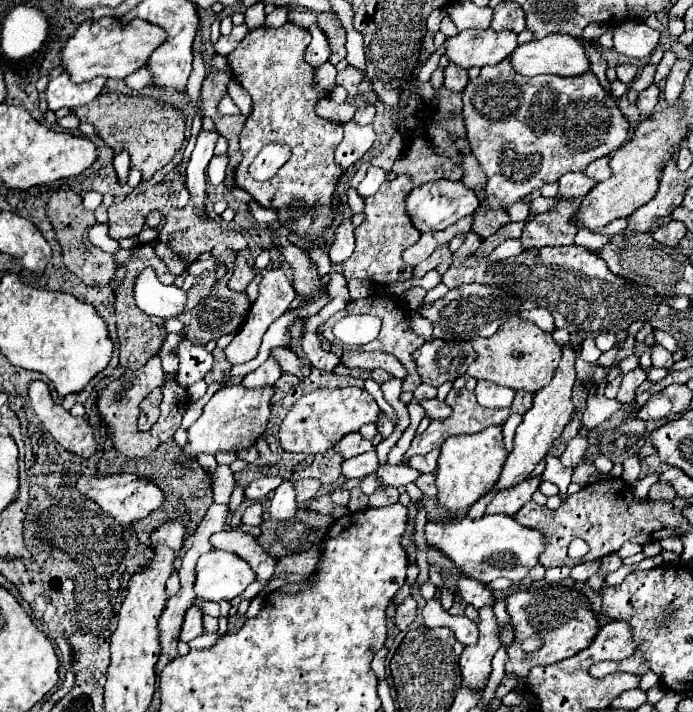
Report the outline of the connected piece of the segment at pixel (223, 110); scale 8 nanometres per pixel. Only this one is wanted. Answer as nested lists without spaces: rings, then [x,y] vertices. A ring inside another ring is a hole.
[[[223,95],[219,105],[217,105],[217,111],[221,115],[239,115],[239,107],[233,103],[233,99],[229,95]]]

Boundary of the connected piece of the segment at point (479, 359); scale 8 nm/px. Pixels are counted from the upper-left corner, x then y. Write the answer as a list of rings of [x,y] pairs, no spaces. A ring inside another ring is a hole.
[[[515,315],[509,317],[493,337],[489,337],[489,339],[475,337],[471,341],[471,345],[477,353],[477,357],[469,365],[467,375],[475,377],[475,379],[487,379],[497,385],[511,387],[515,391],[523,389],[523,391],[535,393],[541,387],[545,387],[545,383],[549,383],[549,379],[553,377],[553,371],[557,369],[557,363],[561,359],[559,345],[553,341],[551,333],[545,333],[535,323],[515,317]]]

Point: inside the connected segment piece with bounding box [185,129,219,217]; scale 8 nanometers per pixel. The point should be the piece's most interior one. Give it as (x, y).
(206, 140)

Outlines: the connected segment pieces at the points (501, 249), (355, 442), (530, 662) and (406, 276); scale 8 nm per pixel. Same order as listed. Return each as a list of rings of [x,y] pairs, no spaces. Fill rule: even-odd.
[[[510,239],[496,247],[488,257],[491,261],[503,261],[509,257],[519,255],[523,249],[520,240]]]
[[[349,433],[341,441],[337,441],[331,449],[335,453],[339,453],[343,459],[349,459],[349,457],[361,455],[365,451],[375,451],[375,447],[377,447],[379,441],[381,441],[381,435],[375,435],[375,439],[367,441],[367,439],[361,437],[361,433]]]
[[[549,587],[549,589],[535,589],[535,591],[517,591],[507,597],[507,613],[511,617],[511,625],[515,631],[513,643],[507,647],[509,661],[505,665],[505,675],[529,675],[531,667],[535,665],[551,665],[561,659],[575,655],[577,651],[585,649],[593,635],[597,633],[597,619],[589,609],[587,599],[571,587]],[[527,637],[541,637],[543,645],[533,651],[525,653],[521,643]]]
[[[397,175],[393,181],[385,181],[373,197],[365,199],[365,221],[355,229],[355,251],[349,259],[341,263],[343,275],[347,279],[363,279],[369,283],[391,285],[399,281],[409,281],[413,277],[413,267],[401,259],[401,253],[411,247],[421,235],[407,211],[405,211],[405,195],[413,189],[413,179],[409,175]]]

